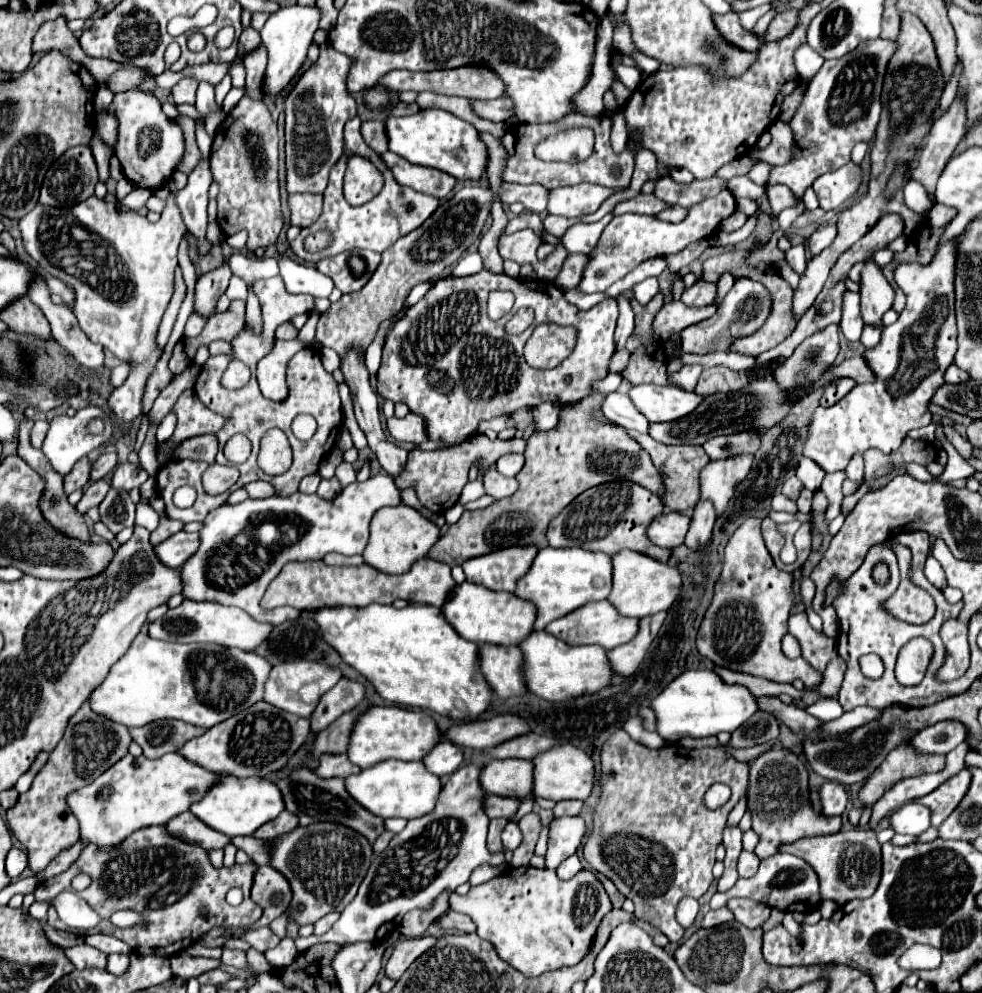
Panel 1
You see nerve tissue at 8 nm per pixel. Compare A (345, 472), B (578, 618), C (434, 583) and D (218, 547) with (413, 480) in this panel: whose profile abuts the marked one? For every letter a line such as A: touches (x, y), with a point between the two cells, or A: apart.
A: apart
B: apart
C: apart
D: touches (396, 484)

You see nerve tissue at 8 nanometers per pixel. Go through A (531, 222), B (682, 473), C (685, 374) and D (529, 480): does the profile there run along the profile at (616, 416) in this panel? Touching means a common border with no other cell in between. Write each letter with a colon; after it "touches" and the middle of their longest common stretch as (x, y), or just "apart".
A: apart
B: touches (637, 432)
C: apart
D: touches (617, 424)

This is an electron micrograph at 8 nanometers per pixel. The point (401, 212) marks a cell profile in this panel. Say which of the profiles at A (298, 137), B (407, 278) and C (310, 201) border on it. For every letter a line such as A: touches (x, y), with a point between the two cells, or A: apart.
A: touches (342, 155)
B: touches (411, 230)
C: touches (320, 213)

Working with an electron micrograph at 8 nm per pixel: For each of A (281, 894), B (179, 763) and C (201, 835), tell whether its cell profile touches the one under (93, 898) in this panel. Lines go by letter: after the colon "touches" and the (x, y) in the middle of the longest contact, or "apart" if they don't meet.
A: touches (251, 898)
B: touches (125, 838)
C: touches (186, 840)

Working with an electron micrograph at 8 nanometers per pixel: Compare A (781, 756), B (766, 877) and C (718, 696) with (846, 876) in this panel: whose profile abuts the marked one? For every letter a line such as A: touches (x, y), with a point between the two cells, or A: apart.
A: touches (808, 837)
B: touches (804, 862)
C: apart

